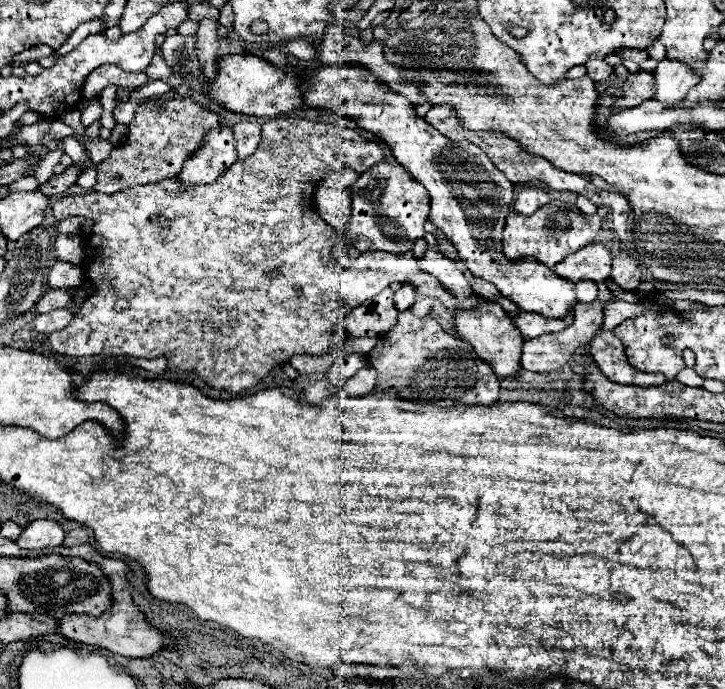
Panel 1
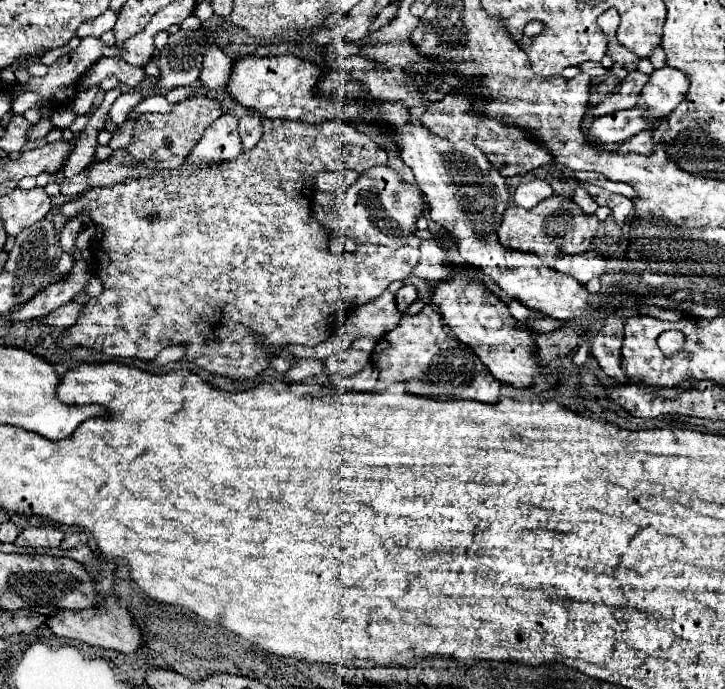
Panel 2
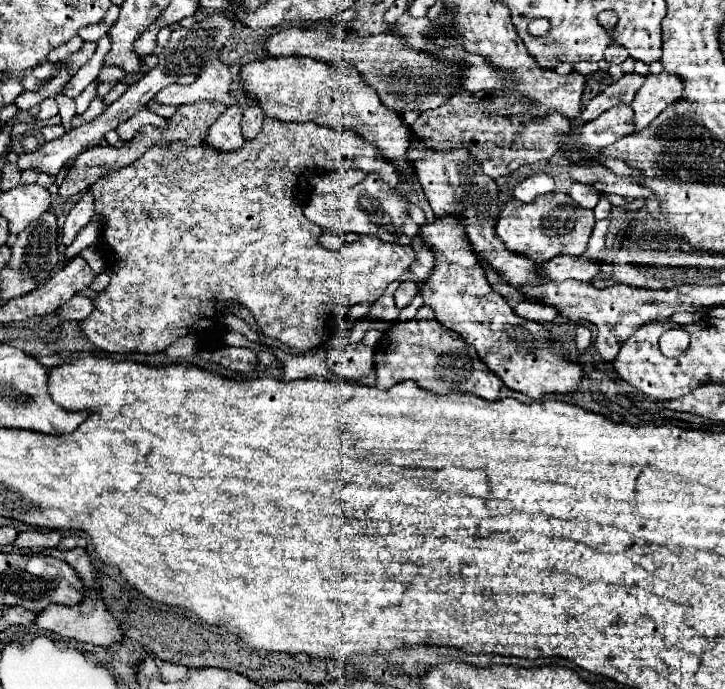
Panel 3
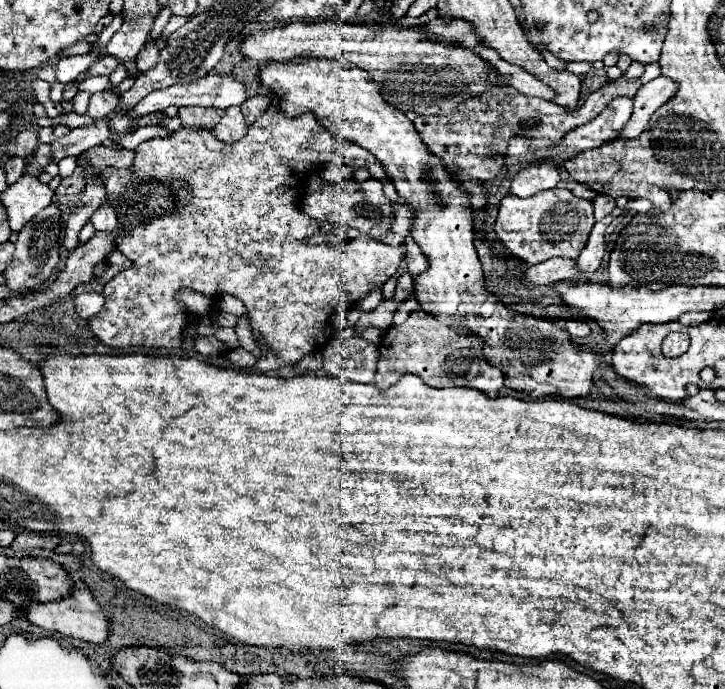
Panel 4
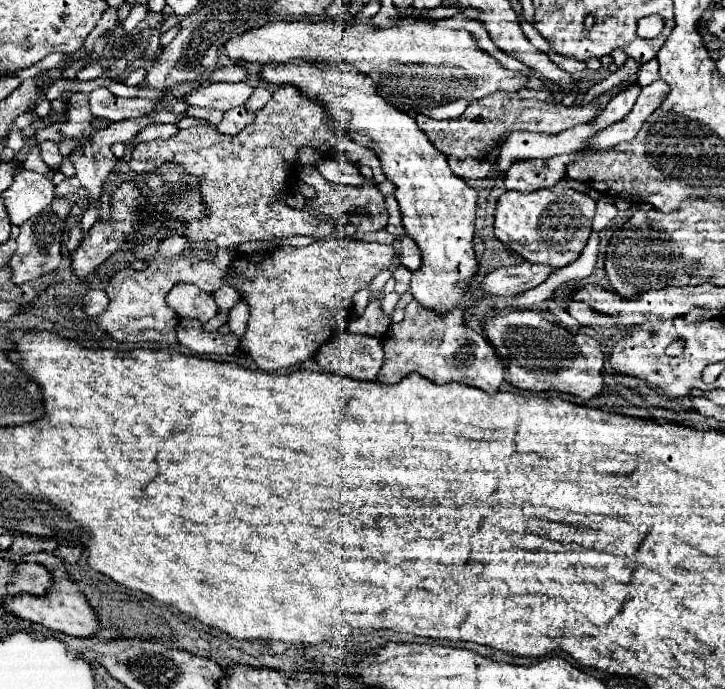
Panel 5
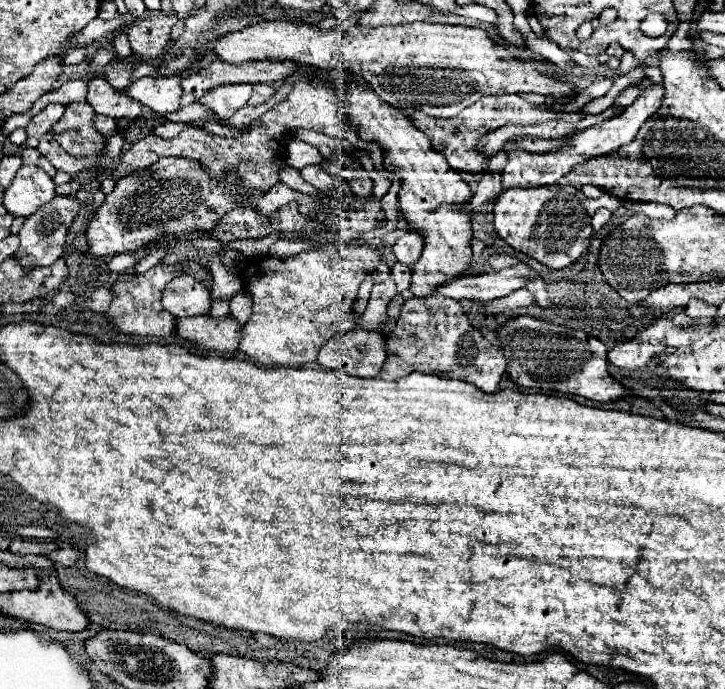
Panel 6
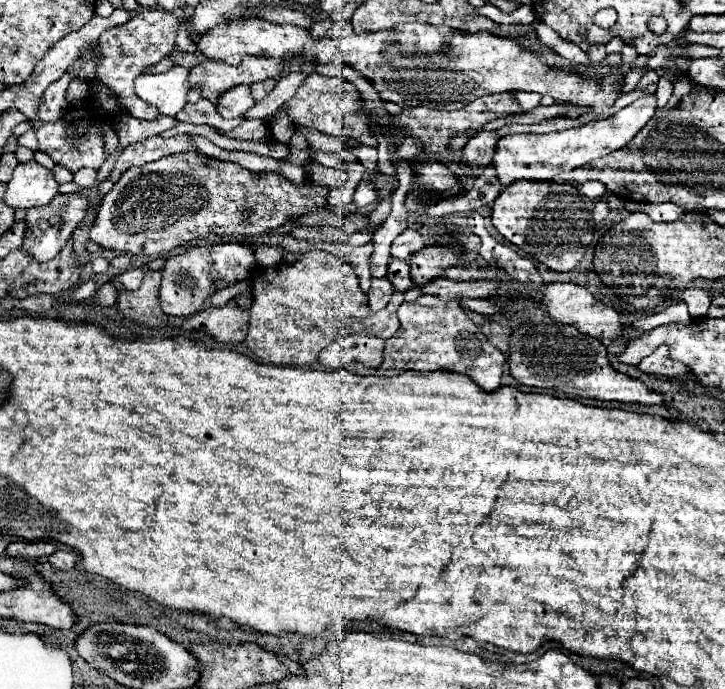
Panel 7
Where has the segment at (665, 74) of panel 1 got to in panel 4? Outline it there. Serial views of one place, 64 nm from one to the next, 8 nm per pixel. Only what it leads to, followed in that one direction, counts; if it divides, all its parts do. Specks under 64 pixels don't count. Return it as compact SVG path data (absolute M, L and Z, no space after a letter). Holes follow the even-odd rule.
M658 76L642 84L634 96L634 114L624 132L620 132L620 138L636 138L640 132L644 132L650 116L676 94L676 88L676 82L666 76Z

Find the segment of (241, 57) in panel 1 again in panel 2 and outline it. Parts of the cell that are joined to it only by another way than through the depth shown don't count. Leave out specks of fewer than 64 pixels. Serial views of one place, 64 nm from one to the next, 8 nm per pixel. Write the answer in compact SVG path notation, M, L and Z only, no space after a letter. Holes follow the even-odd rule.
M246 56L232 62L232 82L230 82L232 100L264 118L310 120L310 124L316 124L342 116L362 122L364 112L360 112L360 104L342 106L336 104L336 100L320 100L320 96L312 96L312 80L316 80L320 72L324 70L296 56L274 56L274 58Z

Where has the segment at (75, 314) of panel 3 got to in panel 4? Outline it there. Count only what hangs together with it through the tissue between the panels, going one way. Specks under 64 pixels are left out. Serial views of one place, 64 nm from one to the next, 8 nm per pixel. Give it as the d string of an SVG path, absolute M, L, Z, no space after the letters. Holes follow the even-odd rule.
M96 292L78 294L78 296L74 296L74 306L76 306L76 314L80 318L90 318L96 312L100 312L100 308L104 306L104 296L96 294Z

